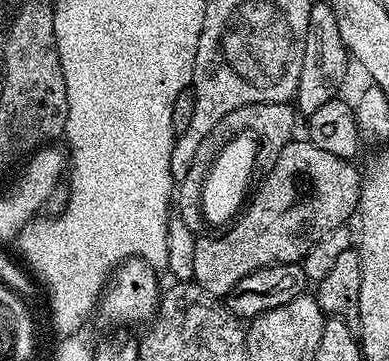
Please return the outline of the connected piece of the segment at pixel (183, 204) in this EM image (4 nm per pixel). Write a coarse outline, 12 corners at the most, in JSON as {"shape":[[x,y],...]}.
{"shape":[[289,103],[243,105],[199,144],[175,191],[189,231],[207,227],[201,190],[233,131],[253,123],[265,147],[292,143],[299,115]]}

